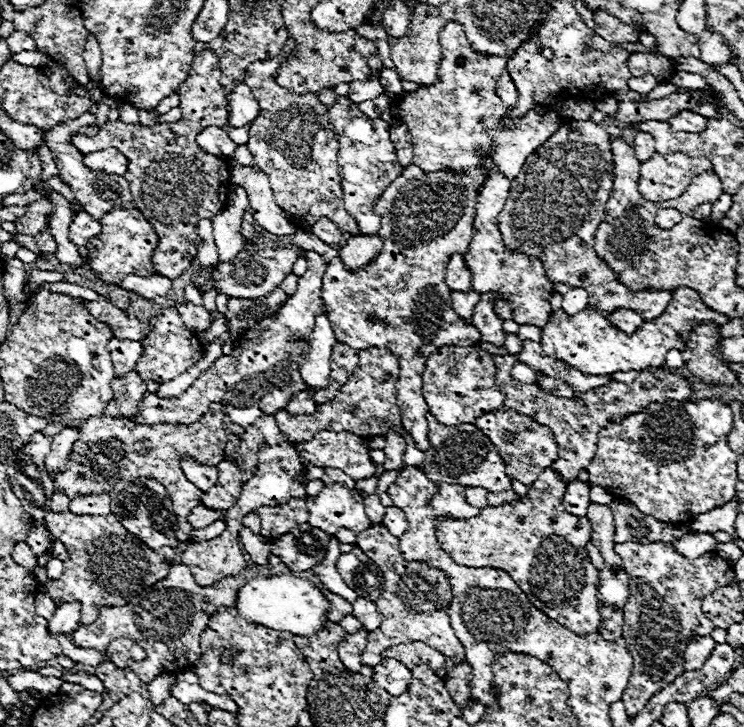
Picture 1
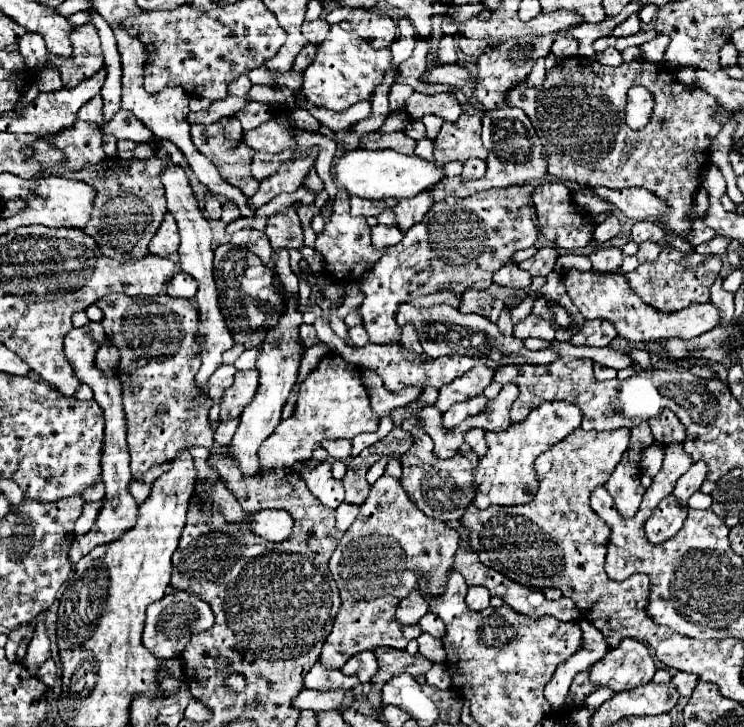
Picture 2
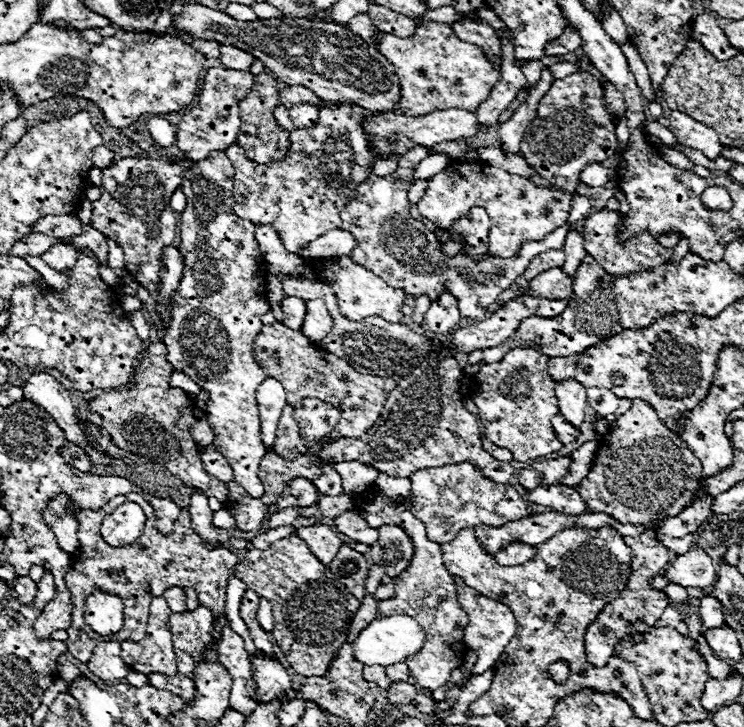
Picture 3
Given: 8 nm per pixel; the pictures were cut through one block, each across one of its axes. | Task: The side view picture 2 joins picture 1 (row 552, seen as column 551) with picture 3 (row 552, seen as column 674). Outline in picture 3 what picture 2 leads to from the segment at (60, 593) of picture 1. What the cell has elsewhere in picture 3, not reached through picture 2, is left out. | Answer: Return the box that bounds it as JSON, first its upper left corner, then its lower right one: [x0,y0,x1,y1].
[64,492,238,664]

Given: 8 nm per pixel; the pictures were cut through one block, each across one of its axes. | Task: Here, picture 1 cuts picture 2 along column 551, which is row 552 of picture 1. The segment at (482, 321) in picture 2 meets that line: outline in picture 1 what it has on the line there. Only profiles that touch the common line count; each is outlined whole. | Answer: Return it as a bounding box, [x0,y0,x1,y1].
[336,546,384,602]

